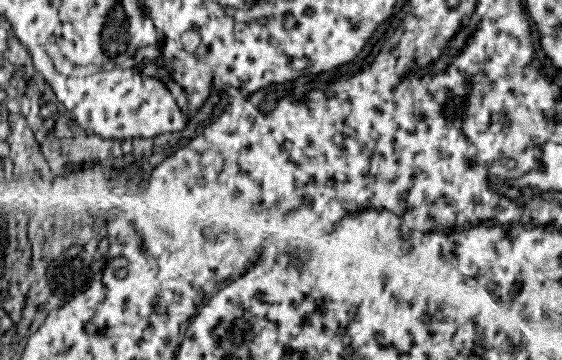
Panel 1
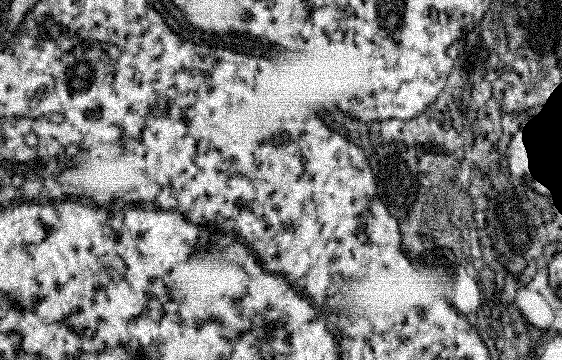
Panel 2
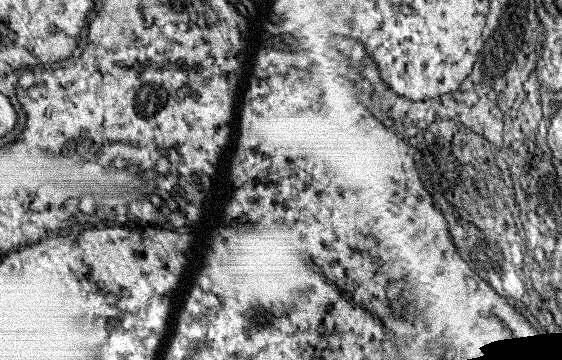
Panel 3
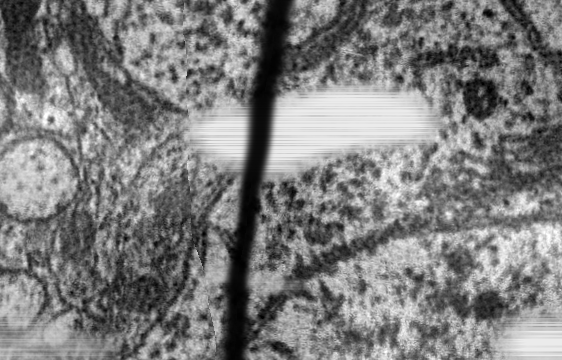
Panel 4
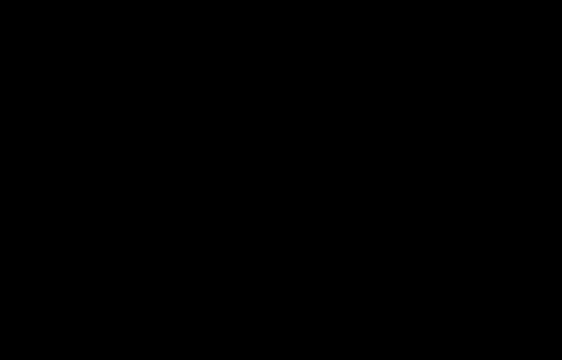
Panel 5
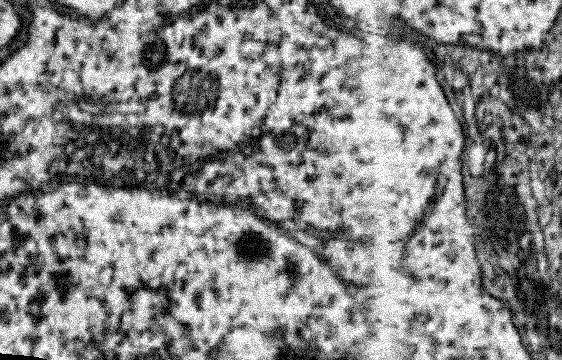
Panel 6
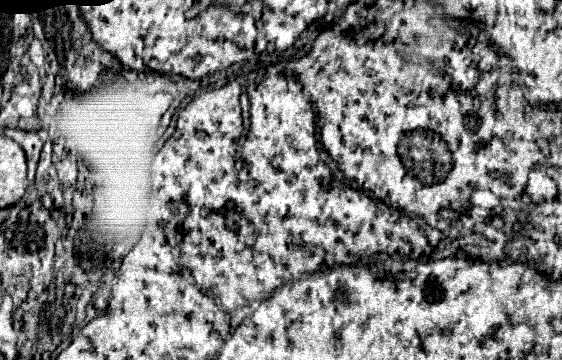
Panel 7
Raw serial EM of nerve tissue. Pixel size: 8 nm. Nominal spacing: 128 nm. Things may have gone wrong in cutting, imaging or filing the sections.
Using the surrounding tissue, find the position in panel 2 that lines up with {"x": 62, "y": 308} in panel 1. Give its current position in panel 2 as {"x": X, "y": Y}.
{"x": 443, "y": 299}

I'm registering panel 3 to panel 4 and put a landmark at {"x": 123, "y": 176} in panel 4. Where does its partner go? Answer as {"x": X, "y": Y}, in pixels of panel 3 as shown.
{"x": 501, "y": 135}

